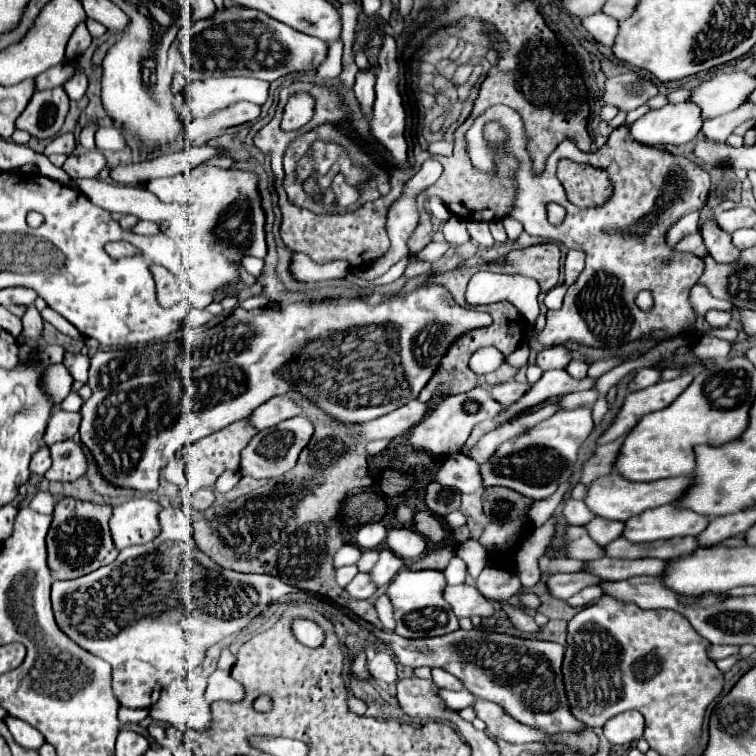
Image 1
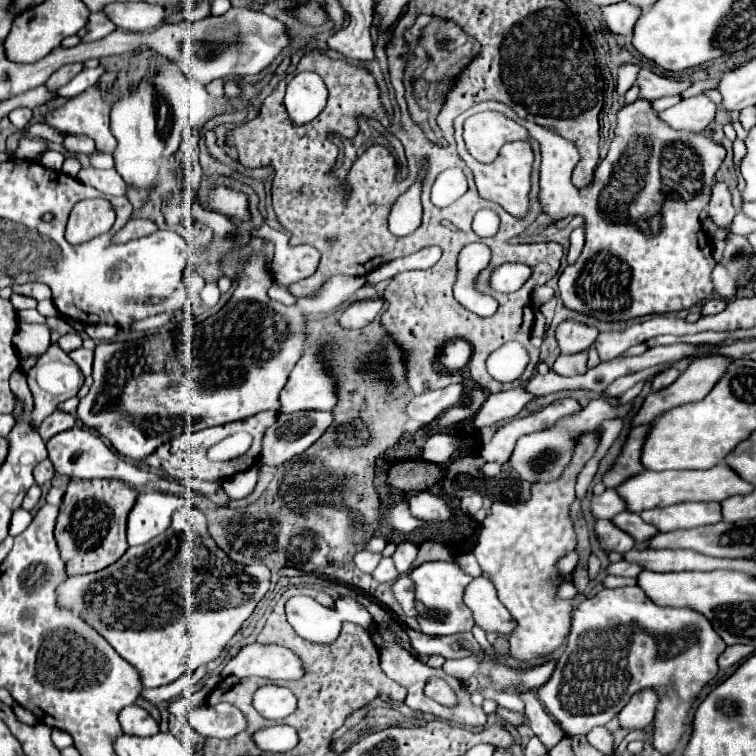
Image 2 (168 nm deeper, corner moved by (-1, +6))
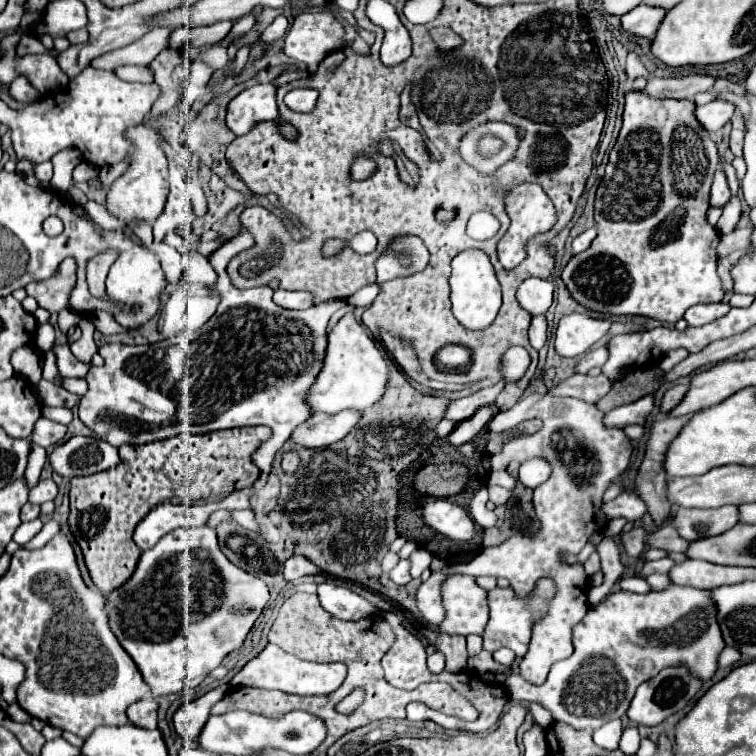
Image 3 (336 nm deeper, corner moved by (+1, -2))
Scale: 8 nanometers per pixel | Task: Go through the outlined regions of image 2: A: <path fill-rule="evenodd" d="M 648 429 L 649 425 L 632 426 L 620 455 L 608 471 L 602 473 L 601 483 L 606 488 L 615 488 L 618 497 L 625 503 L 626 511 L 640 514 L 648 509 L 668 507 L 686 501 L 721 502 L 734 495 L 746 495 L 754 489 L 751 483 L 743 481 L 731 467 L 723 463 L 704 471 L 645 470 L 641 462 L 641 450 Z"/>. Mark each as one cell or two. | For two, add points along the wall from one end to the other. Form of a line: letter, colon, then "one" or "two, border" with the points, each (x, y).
A: two, border (644, 469), (628, 477), (615, 488)

